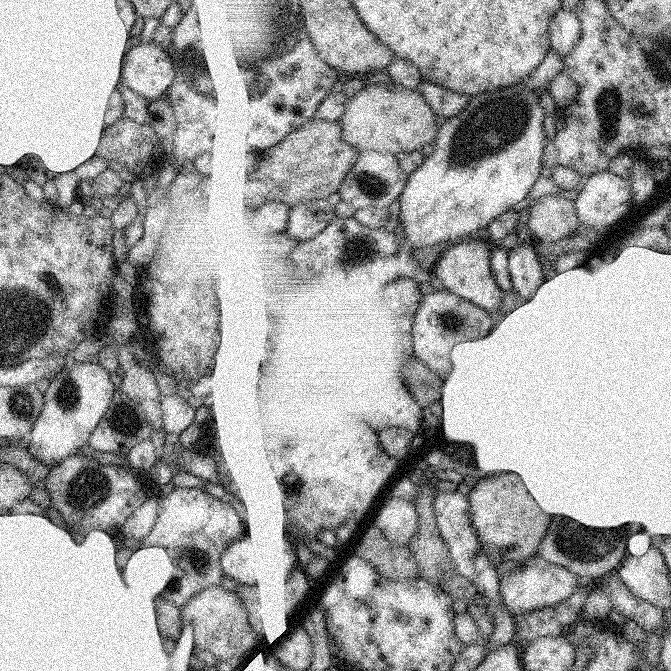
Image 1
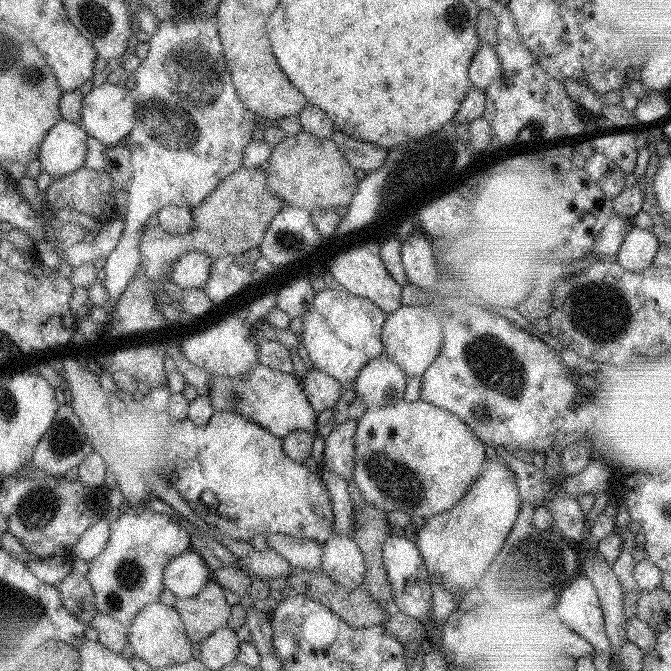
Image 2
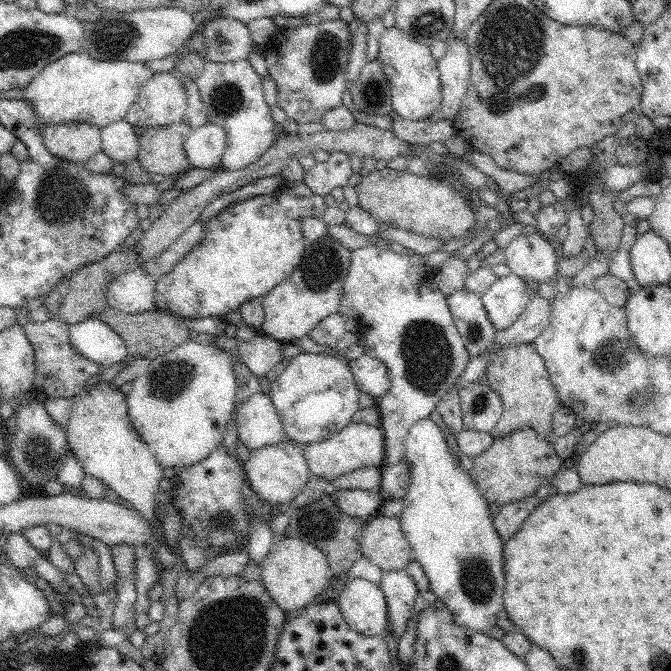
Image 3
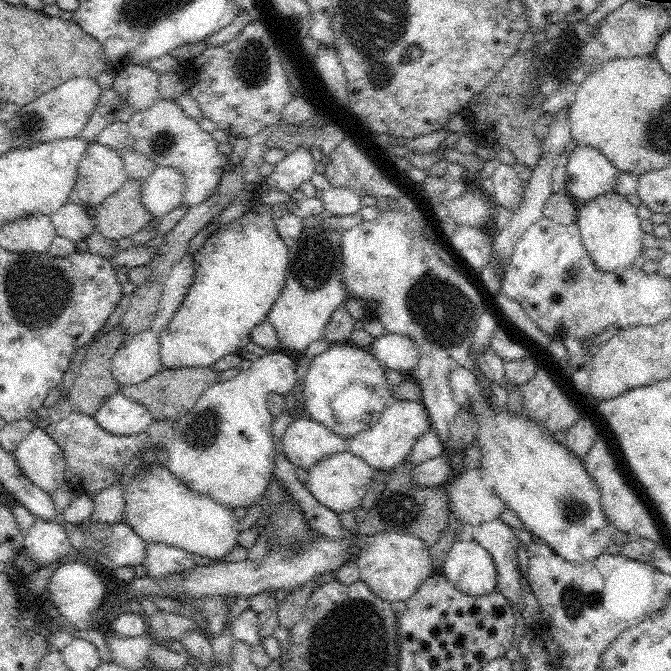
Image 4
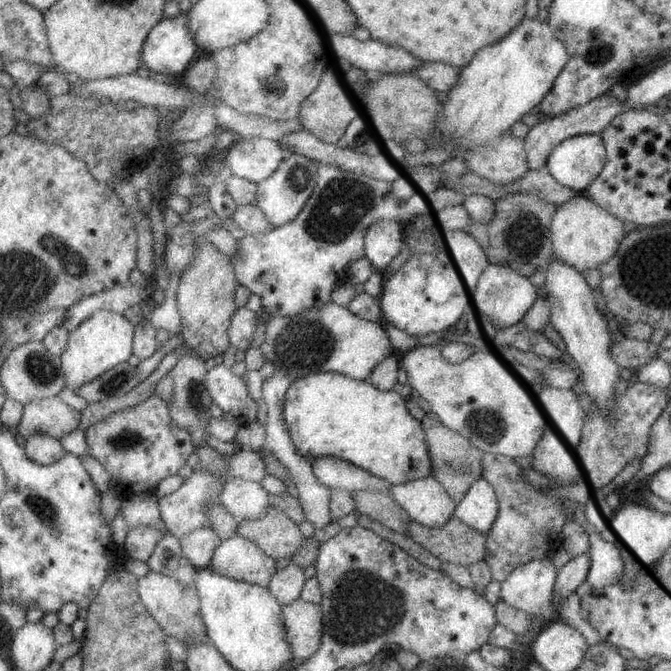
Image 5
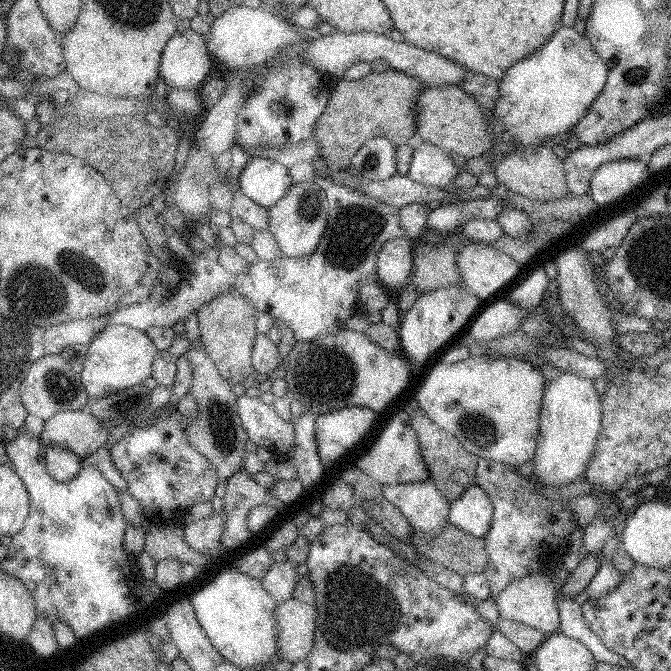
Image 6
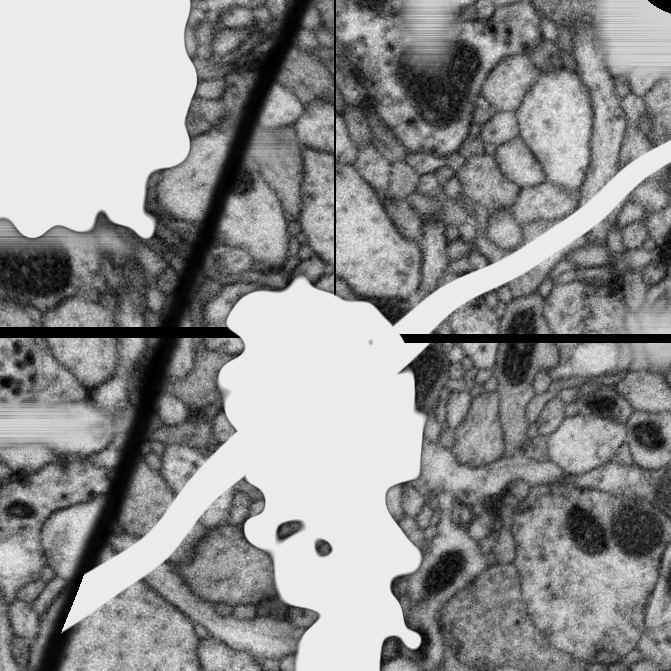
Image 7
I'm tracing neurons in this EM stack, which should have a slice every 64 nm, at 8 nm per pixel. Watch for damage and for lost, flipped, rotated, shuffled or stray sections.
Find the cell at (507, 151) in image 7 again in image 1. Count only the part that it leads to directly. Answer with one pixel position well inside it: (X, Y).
(216, 623)

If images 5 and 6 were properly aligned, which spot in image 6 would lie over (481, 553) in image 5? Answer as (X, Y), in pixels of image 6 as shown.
(479, 561)

